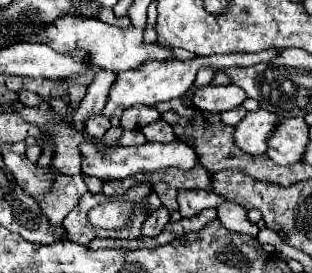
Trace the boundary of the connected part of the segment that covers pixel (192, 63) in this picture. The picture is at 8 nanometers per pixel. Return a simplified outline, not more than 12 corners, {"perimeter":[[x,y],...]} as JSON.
{"perimeter":[[277,50],[147,62],[119,72],[105,108],[121,118],[133,104],[181,98],[201,66],[269,62]]}

